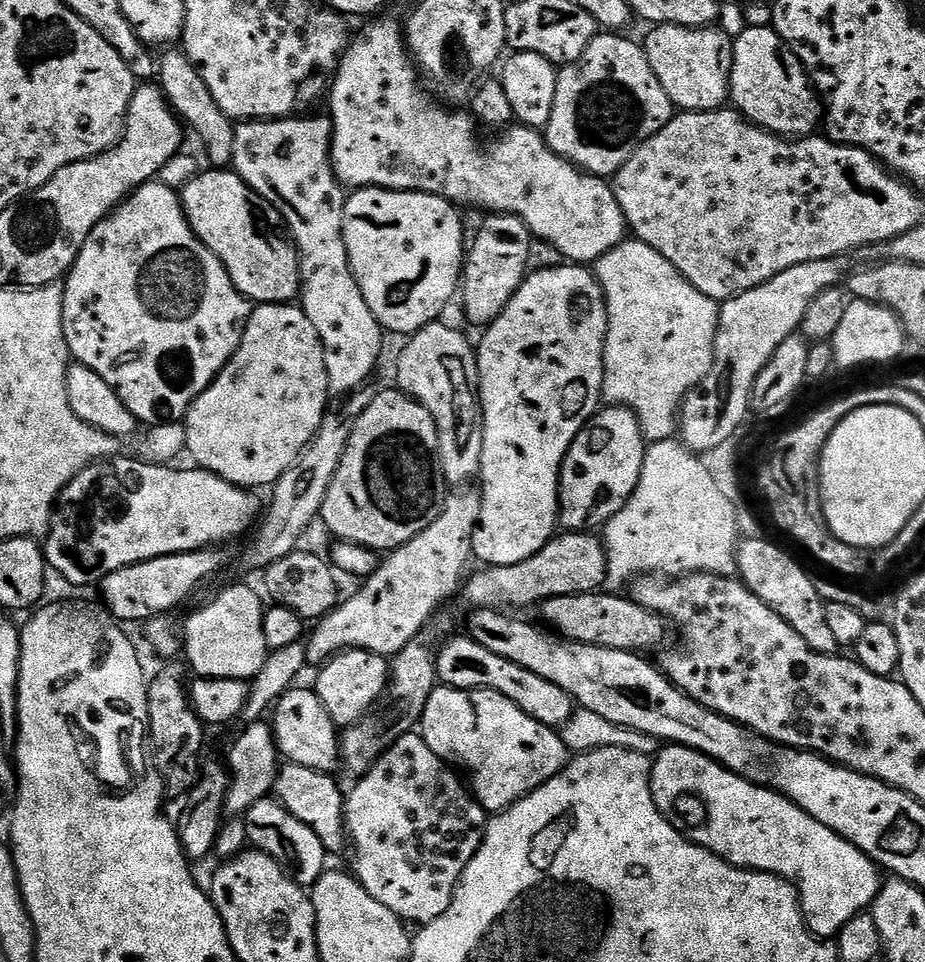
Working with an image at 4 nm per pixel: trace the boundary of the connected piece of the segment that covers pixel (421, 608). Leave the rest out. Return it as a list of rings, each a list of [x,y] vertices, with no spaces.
[[[456,490],[449,495],[448,499],[444,502],[444,509],[442,510],[442,514],[438,518],[434,518],[434,522],[430,522],[430,526],[426,526],[426,530],[422,530],[422,534],[418,534],[414,538],[410,538],[410,542],[406,542],[401,546],[401,548],[393,548],[391,552],[387,553],[379,561],[378,567],[375,572],[372,573],[371,576],[367,577],[363,581],[364,584],[360,589],[357,590],[356,593],[353,594],[352,597],[345,599],[343,602],[336,605],[335,608],[332,609],[331,612],[328,613],[327,616],[323,617],[315,625],[316,628],[311,629],[310,635],[307,637],[306,643],[308,646],[308,664],[314,666],[323,666],[328,663],[329,660],[332,659],[333,656],[338,656],[342,652],[347,652],[349,650],[359,650],[361,652],[373,652],[374,654],[378,654],[379,656],[385,658],[395,657],[396,653],[401,652],[402,649],[409,642],[419,634],[424,628],[425,624],[428,623],[429,620],[432,619],[433,616],[437,615],[438,609],[436,608],[439,604],[444,604],[448,599],[451,598],[452,595],[455,594],[456,591],[461,591],[462,581],[465,579],[466,571],[464,572],[464,567],[467,566],[468,560],[471,561],[473,559],[472,555],[472,539],[474,538],[474,534],[476,533],[476,523],[480,520],[480,492],[474,490],[474,492],[468,492],[472,490]]]

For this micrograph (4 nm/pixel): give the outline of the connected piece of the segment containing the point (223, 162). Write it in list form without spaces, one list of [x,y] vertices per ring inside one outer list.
[[[168,50],[164,57],[158,60],[158,84],[173,111],[189,129],[196,131],[204,152],[208,155],[209,165],[224,170],[231,165],[234,158],[234,142],[236,138],[236,124],[214,102],[214,94],[210,94],[210,86],[202,82],[202,74],[198,74],[195,66],[188,61],[188,57],[180,50]]]

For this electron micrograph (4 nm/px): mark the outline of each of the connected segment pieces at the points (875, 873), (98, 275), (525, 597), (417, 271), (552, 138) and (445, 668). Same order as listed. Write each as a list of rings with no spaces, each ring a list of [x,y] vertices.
[[[681,744],[661,747],[652,760],[652,793],[658,810],[691,844],[713,852],[719,860],[735,868],[768,872],[794,885],[800,895],[804,924],[814,936],[836,937],[850,918],[871,909],[872,899],[880,893],[881,869],[865,852],[834,834],[834,830],[822,826],[822,822],[803,812],[793,800],[787,800],[767,786],[751,784],[737,772],[723,768],[718,761],[692,748],[684,748]]]
[[[149,182],[137,188],[119,208],[98,222],[86,238],[78,258],[68,271],[62,284],[64,305],[62,306],[62,330],[66,338],[69,357],[75,363],[86,366],[102,378],[122,398],[122,402],[134,414],[141,425],[174,424],[187,417],[190,406],[209,388],[221,370],[230,362],[230,358],[238,350],[242,342],[242,334],[248,325],[253,305],[234,286],[230,274],[224,269],[223,262],[194,234],[190,222],[184,213],[184,204],[180,201],[180,192],[175,188],[167,188],[159,182]]]
[[[564,532],[553,536],[552,540],[538,550],[538,554],[530,554],[526,562],[514,562],[510,566],[484,566],[477,576],[469,575],[466,580],[468,600],[473,609],[494,608],[497,610],[516,610],[512,608],[528,608],[539,606],[550,598],[566,598],[570,594],[586,594],[605,587],[608,580],[608,552],[604,549],[604,541],[599,535],[587,532]]]
[[[357,188],[344,201],[344,241],[348,251],[348,261],[352,267],[354,278],[362,290],[362,298],[366,298],[366,306],[374,310],[380,319],[380,327],[392,332],[411,334],[422,330],[427,324],[435,324],[448,308],[452,295],[457,295],[462,284],[462,273],[466,263],[466,240],[464,244],[464,224],[460,221],[457,205],[451,200],[444,200],[440,196],[431,196],[425,192],[391,192],[388,188]]]
[[[598,34],[590,42],[590,46],[586,46],[582,58],[578,58],[572,64],[565,64],[559,69],[556,78],[556,93],[554,94],[554,110],[550,114],[550,122],[546,129],[546,139],[548,145],[550,145],[563,160],[569,160],[571,164],[587,172],[588,175],[612,178],[615,177],[618,170],[622,170],[622,166],[626,166],[626,162],[630,162],[633,154],[639,150],[651,136],[658,134],[658,130],[662,130],[662,126],[666,126],[666,122],[672,120],[673,115],[674,106],[670,102],[666,90],[662,90],[662,82],[658,82],[658,78],[646,58],[643,47],[641,47],[637,41],[635,44],[634,41],[627,40],[624,34]]]
[[[467,634],[453,635],[440,645],[440,650],[436,653],[436,674],[439,683],[449,688],[483,690],[502,694],[506,698],[510,698],[510,702],[514,702],[514,706],[518,706],[526,714],[530,714],[530,718],[542,722],[548,728],[559,729],[574,711],[573,698],[570,694],[566,694],[566,690],[562,690],[562,686],[554,686],[554,682],[546,682],[546,678],[538,678],[538,674],[518,666],[518,662],[510,662],[506,658],[494,654],[494,650],[486,650],[486,646],[482,646]]]

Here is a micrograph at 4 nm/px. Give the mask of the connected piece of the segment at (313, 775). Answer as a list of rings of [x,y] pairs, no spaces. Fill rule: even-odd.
[[[285,763],[276,775],[275,799],[279,800],[298,822],[306,822],[318,838],[322,838],[322,846],[325,853],[340,852],[346,848],[346,829],[344,826],[344,802],[345,793],[340,793],[336,785],[335,775],[318,770],[310,770],[310,766],[298,766],[297,764]]]

